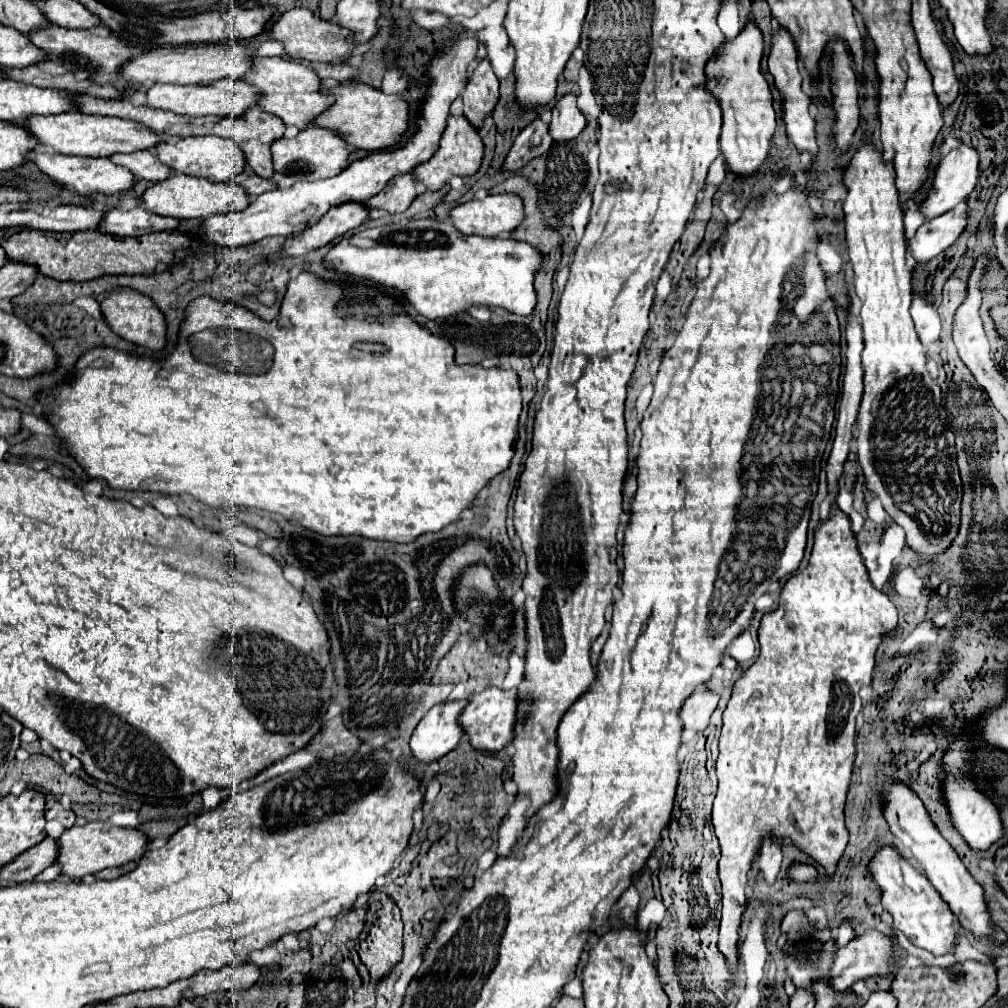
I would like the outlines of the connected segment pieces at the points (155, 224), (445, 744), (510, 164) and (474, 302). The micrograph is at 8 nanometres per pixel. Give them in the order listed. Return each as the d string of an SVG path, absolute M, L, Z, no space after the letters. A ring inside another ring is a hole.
M141 206L131 208L131 210L119 210L111 208L103 214L97 230L103 234L113 234L113 236L143 236L151 232L163 232L163 230L175 230L177 220L161 214L153 214Z
M469 698L463 700L445 700L435 704L423 720L417 724L411 736L411 752L419 762L433 762L457 748L463 738L459 724L461 710L469 704Z
M535 118L515 140L509 156L503 162L503 170L519 170L529 160L545 154L553 138L549 134L549 124L541 118ZM523 156L523 158L521 158Z
M411 220L405 230L391 228L373 248L359 248L343 238L325 256L327 268L403 292L415 310L431 320L457 316L473 306L505 308L519 316L531 316L537 306L533 282L541 264L543 252L527 242L467 236L455 230L449 220Z

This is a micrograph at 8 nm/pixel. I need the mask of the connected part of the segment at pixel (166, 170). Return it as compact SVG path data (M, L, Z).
M139 150L135 154L115 154L111 156L115 164L129 168L137 180L149 182L163 182L171 176L171 168L159 162L155 150Z

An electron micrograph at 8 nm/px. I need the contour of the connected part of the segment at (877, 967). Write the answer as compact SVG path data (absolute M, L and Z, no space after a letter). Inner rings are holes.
M869 930L837 950L833 970L829 970L829 986L845 992L857 980L885 974L891 968L891 960L891 938L877 930Z

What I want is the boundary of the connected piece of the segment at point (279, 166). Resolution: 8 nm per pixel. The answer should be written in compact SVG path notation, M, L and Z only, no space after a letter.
M311 126L309 130L299 132L295 138L281 138L273 142L271 146L273 154L273 164L275 172L293 176L295 180L321 180L339 174L345 166L349 166L349 156L351 156L351 146L335 132L329 128L321 126Z

